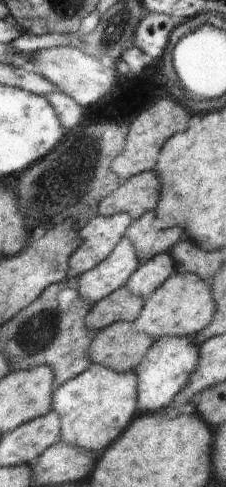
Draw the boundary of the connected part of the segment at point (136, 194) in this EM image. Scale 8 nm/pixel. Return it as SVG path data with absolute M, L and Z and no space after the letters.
M154 170L139 173L121 183L121 187L98 205L97 215L111 217L117 213L129 213L137 219L158 208L161 181Z

